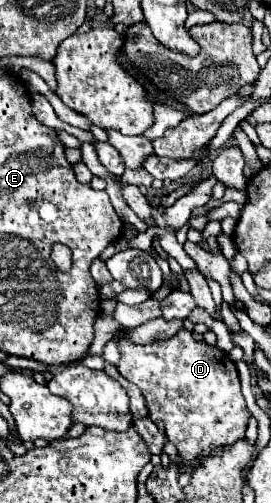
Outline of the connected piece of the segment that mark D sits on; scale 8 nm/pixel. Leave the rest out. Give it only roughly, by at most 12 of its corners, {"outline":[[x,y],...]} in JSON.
{"outline":[[185,328],[119,342],[119,374],[187,462],[245,436],[225,352]]}

